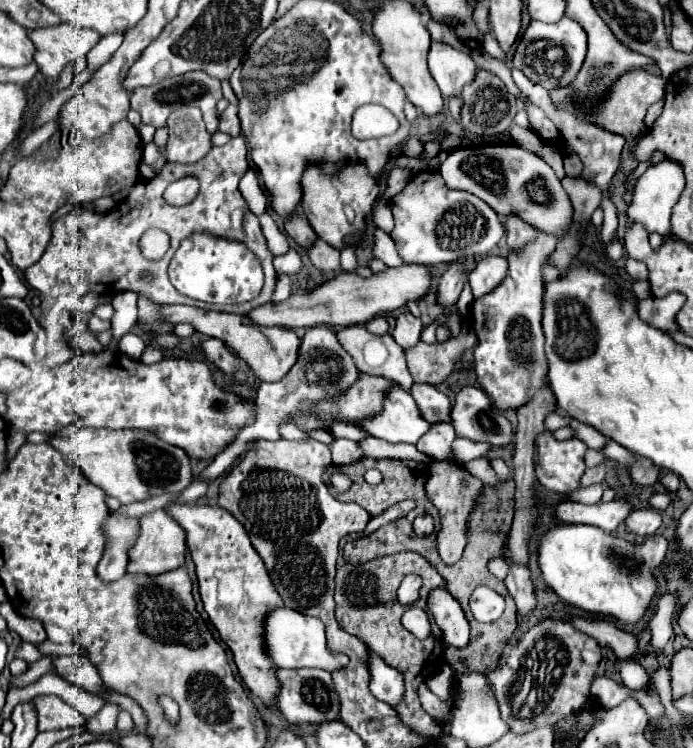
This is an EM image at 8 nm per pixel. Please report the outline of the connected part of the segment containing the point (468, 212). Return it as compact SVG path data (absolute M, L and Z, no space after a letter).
M424 170L412 176L402 192L392 198L394 228L390 238L406 264L448 264L468 254L486 254L502 238L502 222L498 214L474 194L450 190L438 170Z

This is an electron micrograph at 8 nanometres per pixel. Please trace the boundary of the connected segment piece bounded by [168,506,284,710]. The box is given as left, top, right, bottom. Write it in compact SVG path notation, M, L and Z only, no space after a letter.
M172 506L168 508L168 514L178 518L180 526L186 530L204 610L220 632L220 638L232 650L244 684L254 696L262 698L266 708L276 710L280 680L276 678L276 666L264 648L264 622L270 610L284 606L284 600L276 592L262 558L250 544L248 532L234 516L218 506Z

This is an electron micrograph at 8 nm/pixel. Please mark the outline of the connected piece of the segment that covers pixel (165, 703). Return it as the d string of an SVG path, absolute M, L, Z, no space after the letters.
M158 696L158 704L164 710L164 718L174 726L176 722L180 722L180 714L178 714L178 704L170 698L170 696Z

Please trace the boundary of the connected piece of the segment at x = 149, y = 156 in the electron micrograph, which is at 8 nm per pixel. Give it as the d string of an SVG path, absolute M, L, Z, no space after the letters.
M148 144L148 146L144 146L144 156L142 156L142 162L146 164L146 166L154 166L152 170L154 170L154 178L160 174L160 170L162 170L162 166L166 164L166 158L158 152L158 146L156 144Z

